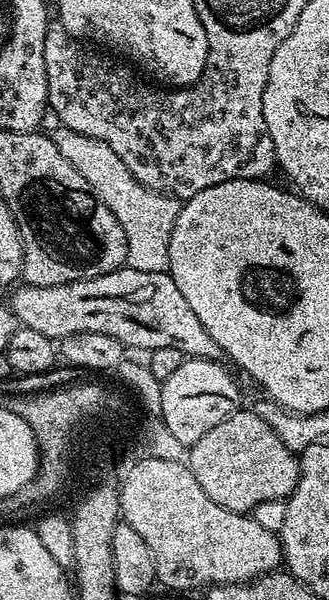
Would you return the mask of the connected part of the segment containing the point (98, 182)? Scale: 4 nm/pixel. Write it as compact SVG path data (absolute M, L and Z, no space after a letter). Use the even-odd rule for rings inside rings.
M56 126L50 132L52 141L58 146L58 151L86 178L93 194L107 206L118 218L122 231L126 234L128 243L127 267L147 272L167 272L170 262L170 234L174 230L174 222L178 218L182 204L175 196L166 196L162 192L155 192L144 188L130 170L126 170L126 162L93 136L83 136L63 126Z

